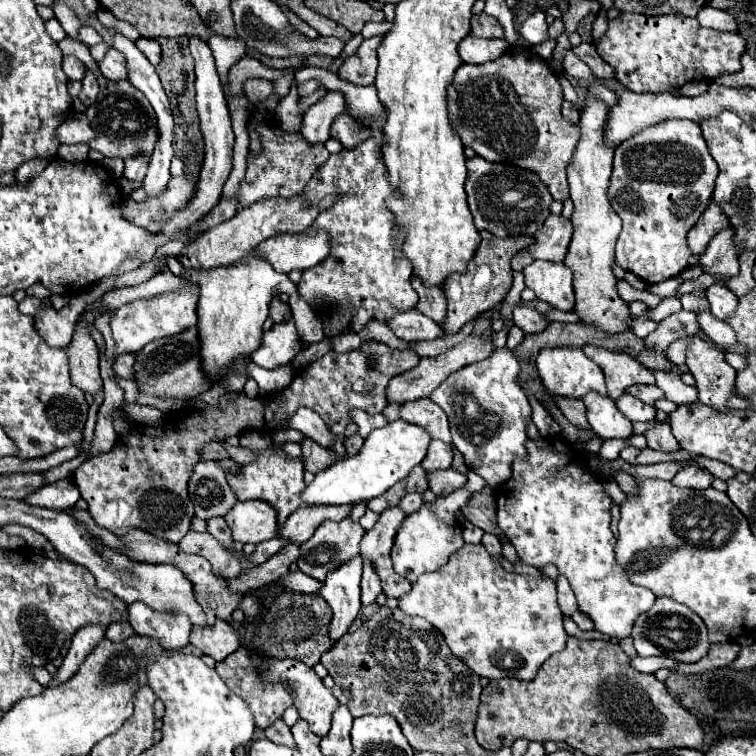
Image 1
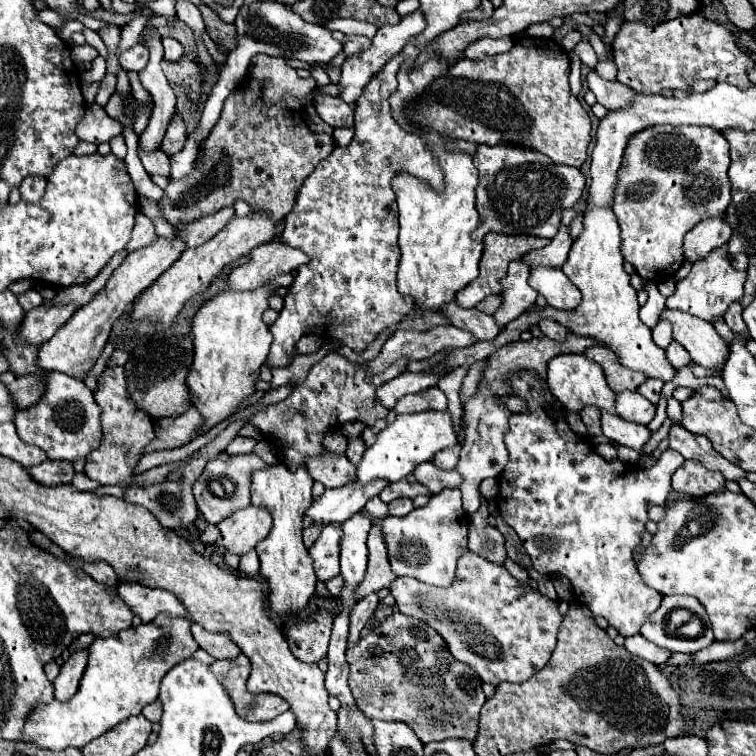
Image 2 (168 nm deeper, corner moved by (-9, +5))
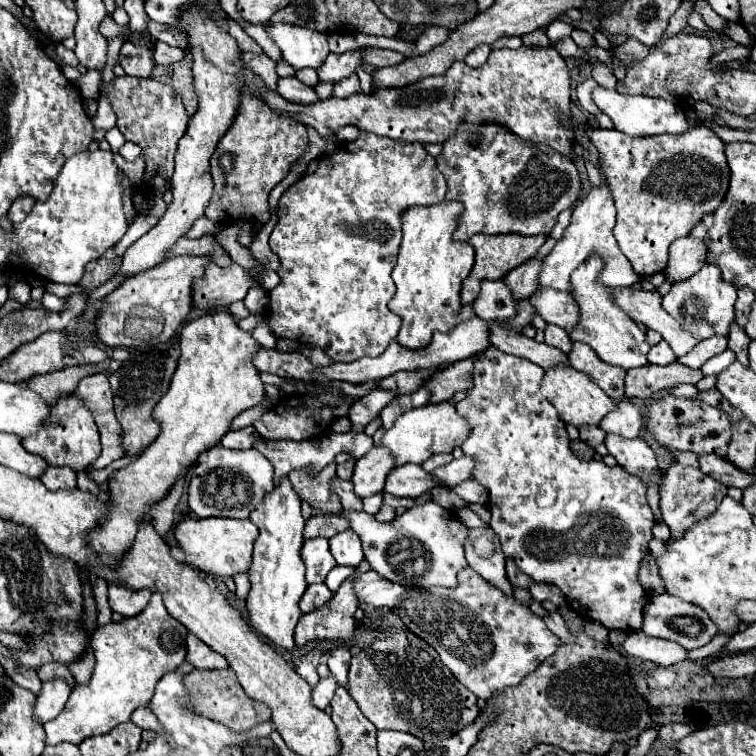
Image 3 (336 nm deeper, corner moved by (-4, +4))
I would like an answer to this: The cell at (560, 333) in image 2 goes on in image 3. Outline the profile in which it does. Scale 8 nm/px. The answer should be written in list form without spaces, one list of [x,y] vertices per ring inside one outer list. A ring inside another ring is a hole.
[[[546,325],[544,335],[546,335],[546,345],[558,347],[560,351],[570,353],[570,349],[572,349],[572,341],[570,341],[568,333],[566,333],[562,327],[558,327],[558,325]]]

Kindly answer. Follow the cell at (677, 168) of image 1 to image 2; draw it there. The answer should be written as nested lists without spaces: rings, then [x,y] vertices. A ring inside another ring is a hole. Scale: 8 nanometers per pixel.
[[[655,126],[655,128],[647,128],[643,132],[637,132],[635,136],[631,136],[631,140],[627,140],[627,148],[625,148],[623,162],[621,162],[621,168],[619,168],[619,182],[617,182],[617,190],[615,190],[613,212],[615,212],[619,228],[621,228],[621,254],[629,264],[635,266],[637,274],[643,280],[655,282],[655,284],[671,280],[675,276],[675,272],[681,268],[683,260],[685,260],[683,258],[683,236],[693,226],[697,226],[699,222],[725,214],[725,210],[731,202],[731,182],[729,182],[727,170],[729,170],[729,144],[727,144],[727,140],[723,138],[721,132],[717,132],[713,128],[707,128],[707,126]]]

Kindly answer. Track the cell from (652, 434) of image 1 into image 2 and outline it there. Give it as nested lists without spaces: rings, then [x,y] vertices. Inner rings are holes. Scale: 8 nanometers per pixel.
[[[673,426],[671,432],[669,432],[669,446],[673,450],[677,450],[683,458],[693,458],[693,460],[699,460],[707,470],[717,470],[725,476],[725,480],[741,480],[745,478],[745,472],[725,460],[719,452],[715,452],[715,448],[711,446],[711,442],[705,438],[705,436],[699,436],[699,434],[693,434],[689,430],[685,430],[683,426]]]

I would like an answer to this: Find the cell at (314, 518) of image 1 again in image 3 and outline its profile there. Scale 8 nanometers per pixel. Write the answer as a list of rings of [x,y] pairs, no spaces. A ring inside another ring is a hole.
[[[372,447],[364,457],[356,461],[352,483],[356,497],[364,499],[368,495],[376,495],[384,491],[384,483],[388,473],[394,469],[394,461],[390,461],[390,453],[386,449]]]

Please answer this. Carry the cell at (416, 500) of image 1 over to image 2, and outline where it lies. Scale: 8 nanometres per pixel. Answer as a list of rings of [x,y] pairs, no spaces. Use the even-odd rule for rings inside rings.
[[[399,498],[399,500],[389,502],[389,514],[391,516],[405,516],[411,510],[413,510],[413,502],[409,498]]]

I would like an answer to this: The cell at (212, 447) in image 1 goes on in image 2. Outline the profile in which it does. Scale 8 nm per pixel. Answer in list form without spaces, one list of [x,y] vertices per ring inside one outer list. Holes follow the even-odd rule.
[[[237,436],[229,446],[227,446],[227,452],[229,454],[247,454],[247,452],[253,452],[253,446],[257,442],[253,438],[243,438],[243,436]]]

